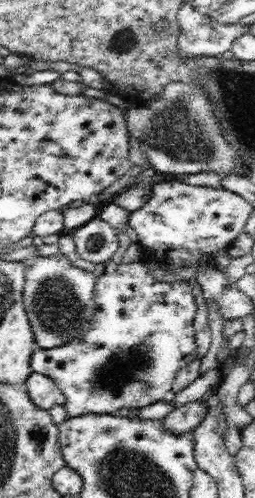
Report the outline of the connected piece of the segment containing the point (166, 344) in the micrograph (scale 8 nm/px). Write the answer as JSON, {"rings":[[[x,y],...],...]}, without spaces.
{"rings":[[[142,259],[118,265],[113,273],[105,272],[97,277],[97,312],[93,327],[85,340],[72,343],[53,351],[35,350],[31,367],[52,378],[56,387],[65,397],[63,405],[67,416],[89,416],[90,414],[110,414],[114,410],[127,408],[141,409],[162,400],[164,393],[172,389],[172,383],[182,367],[196,358],[194,340],[194,315],[196,299],[188,281],[158,281],[148,262]]]}

